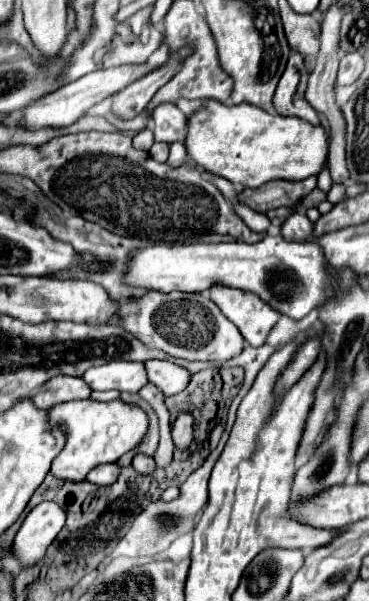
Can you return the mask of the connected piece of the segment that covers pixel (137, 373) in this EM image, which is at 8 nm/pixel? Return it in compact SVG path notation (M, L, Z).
M112 361L100 367L88 369L82 379L90 385L94 391L128 391L138 393L146 383L146 371L140 363L128 363L128 361Z

